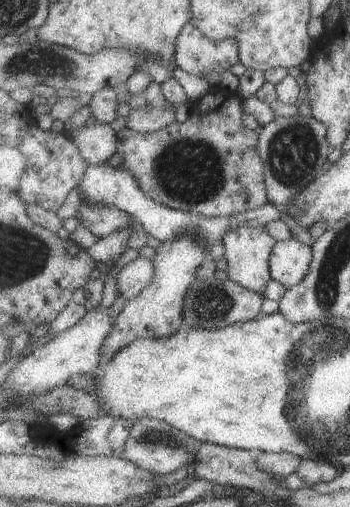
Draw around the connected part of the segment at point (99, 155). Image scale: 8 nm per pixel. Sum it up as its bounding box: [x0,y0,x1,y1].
[68,118,119,165]

